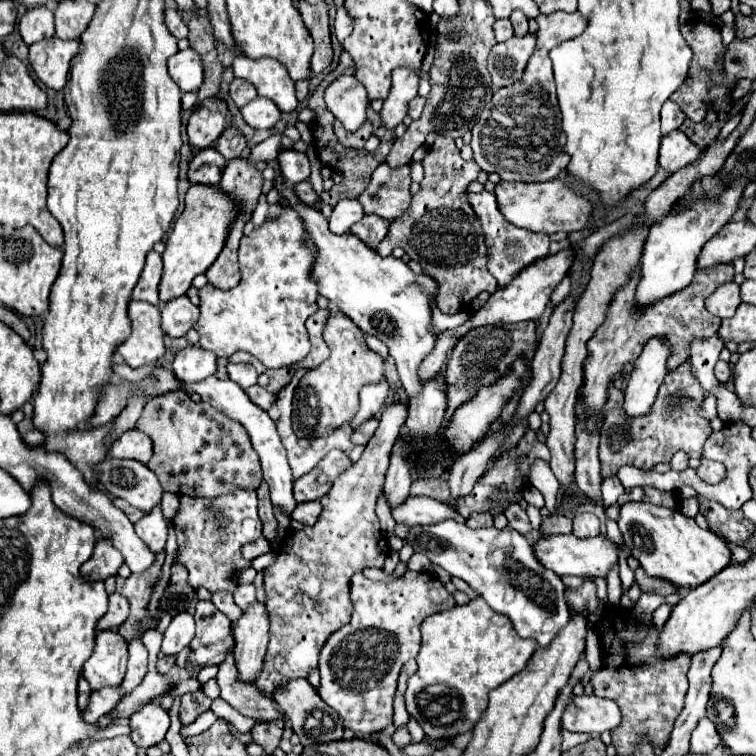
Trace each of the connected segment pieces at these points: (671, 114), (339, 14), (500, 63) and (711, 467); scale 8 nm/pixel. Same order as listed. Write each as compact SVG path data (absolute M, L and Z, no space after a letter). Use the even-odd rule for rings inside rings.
M668 100L668 102L662 106L660 116L662 116L662 136L670 134L672 130L678 130L678 128L682 126L684 118L686 118L684 112L682 112L672 100Z
M338 8L338 10L336 10L334 32L336 32L336 38L338 38L340 42L344 42L344 40L350 36L350 32L352 32L352 24L350 24L348 20L350 20L350 18L348 18L348 12L346 12L344 8Z
M524 34L520 38L510 38L492 48L488 56L488 70L492 74L494 88L514 84L522 78L528 58L536 46L536 34Z
M702 458L702 464L700 464L700 468L696 470L696 474L698 474L704 482L708 482L708 484L718 484L718 482L724 480L726 470L724 470L724 466L722 466L720 462L712 462L712 460Z

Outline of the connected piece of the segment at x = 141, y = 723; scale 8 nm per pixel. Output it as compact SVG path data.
M150 702L130 716L130 726L134 744L140 748L148 748L164 740L170 726L170 714L158 702Z

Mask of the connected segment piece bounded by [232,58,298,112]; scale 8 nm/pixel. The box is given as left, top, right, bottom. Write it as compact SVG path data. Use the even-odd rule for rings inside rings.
M234 58L232 68L236 78L252 82L258 94L274 100L282 112L294 112L298 108L294 82L292 78L288 78L288 72L280 62L272 58L260 58L260 60Z

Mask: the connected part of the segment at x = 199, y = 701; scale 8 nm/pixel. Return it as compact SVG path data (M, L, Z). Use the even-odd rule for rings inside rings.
M198 690L198 692L188 692L188 694L182 696L180 720L182 720L184 724L190 724L190 722L194 722L202 712L210 710L210 706L212 706L212 700L210 700L202 690Z

